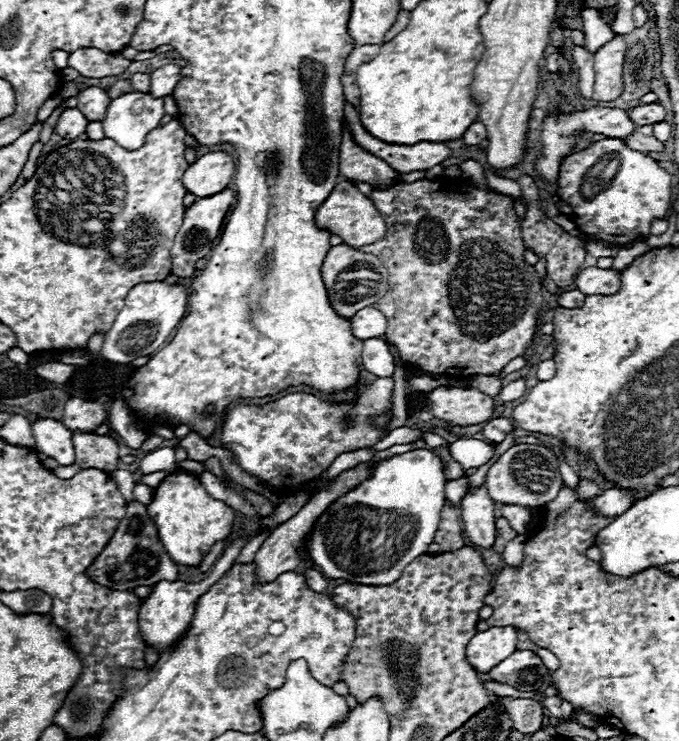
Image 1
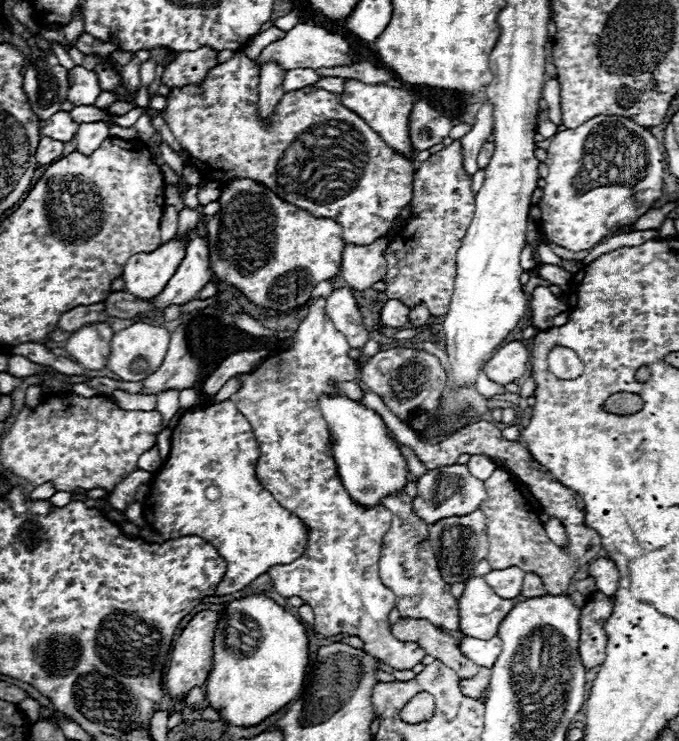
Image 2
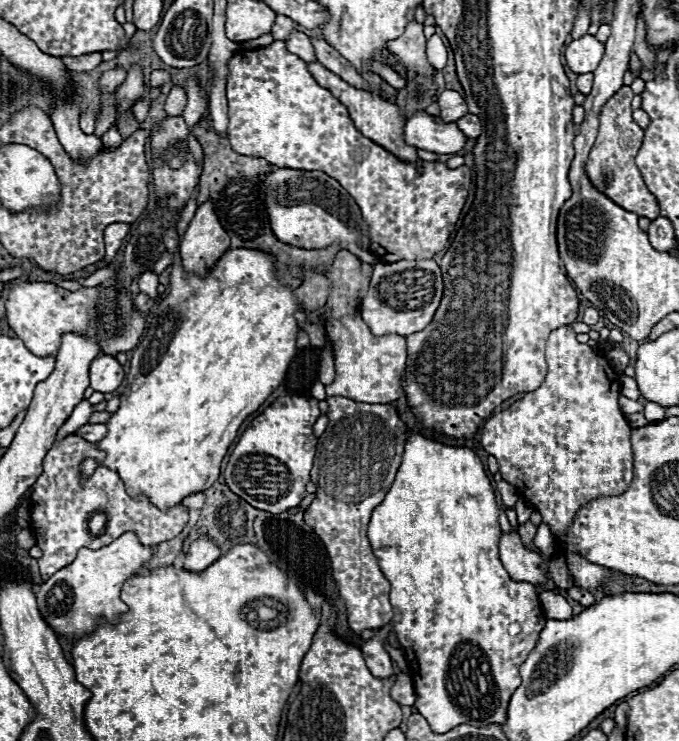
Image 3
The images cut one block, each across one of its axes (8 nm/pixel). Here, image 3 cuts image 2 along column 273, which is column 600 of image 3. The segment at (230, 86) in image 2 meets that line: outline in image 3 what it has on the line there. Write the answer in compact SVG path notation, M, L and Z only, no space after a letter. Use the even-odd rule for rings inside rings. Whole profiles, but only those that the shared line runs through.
M622 86L602 108L600 112L600 126L598 126L598 136L596 142L590 150L588 162L586 162L586 174L590 178L590 182L604 192L610 200L614 200L616 204L620 204L624 210L634 212L638 216L646 216L650 220L660 216L660 208L656 198L652 196L652 192L646 188L640 170L634 164L634 156L640 150L642 138L644 138L644 130L632 120L632 90L630 86Z

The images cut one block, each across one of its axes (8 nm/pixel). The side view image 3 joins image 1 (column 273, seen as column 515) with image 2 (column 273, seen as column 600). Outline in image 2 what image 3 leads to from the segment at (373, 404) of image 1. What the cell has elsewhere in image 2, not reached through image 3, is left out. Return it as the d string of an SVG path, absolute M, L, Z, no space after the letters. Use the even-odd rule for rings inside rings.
M320 296L320 298L314 298L314 302L310 304L310 310L308 310L308 316L306 316L306 318L302 320L302 324L298 326L298 332L296 332L296 336L294 336L294 346L288 348L288 350L284 350L284 352L280 352L280 354L276 354L276 356L270 356L270 358L264 360L256 370L252 370L252 372L248 372L248 374L238 374L238 376L242 378L242 388L240 388L236 394L230 396L230 402L232 402L232 404L248 418L248 422L252 424L254 438L256 438L258 444L260 444L260 458L258 458L258 464L256 464L256 478L258 478L260 484L276 498L276 502L278 502L280 506L288 508L290 512L296 512L296 514L304 520L304 524L306 524L306 528L308 528L308 548L306 548L306 552L304 552L300 558L296 558L292 564L272 566L266 574L272 578L272 586L274 586L274 590L276 590L280 596L286 596L286 598L290 598L290 596L300 596L308 606L312 606L316 632L320 632L320 634L324 634L324 636L336 636L336 634L358 636L358 638L364 642L364 646L362 646L364 652L368 652L370 656L382 660L384 664L392 666L394 670L412 670L416 664L422 662L422 658L426 656L426 652L424 652L416 642L400 642L400 640L396 640L396 638L390 636L390 630L388 630L388 614L390 614L390 610L396 606L396 596L394 596L394 592L392 592L390 588L386 588L386 586L382 584L382 578L378 576L380 544L382 544L384 532L388 532L388 528L390 528L392 514L390 514L390 510L386 510L384 506L364 508L364 506L356 504L356 502L350 498L350 494L346 492L346 488L342 486L342 480L340 480L340 476L338 476L338 466L336 466L336 460L334 460L334 454L332 454L332 444L330 444L330 432L328 432L326 420L322 418L322 412L320 412L320 408L318 408L318 398L320 398L322 394L342 394L342 392L336 390L330 382L354 380L354 378L356 378L356 372L358 372L356 360L348 358L350 346L348 346L346 338L332 326L330 318L328 318L326 312L324 312L324 306L326 306L326 298L322 298L322 296Z

